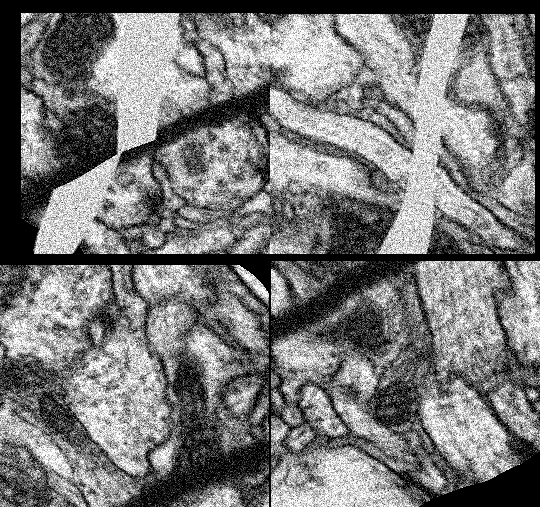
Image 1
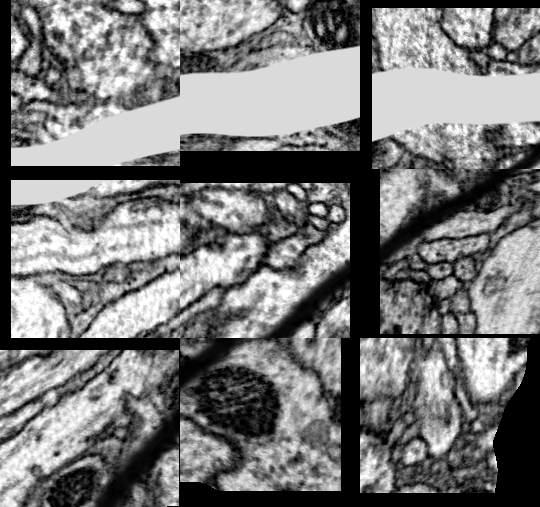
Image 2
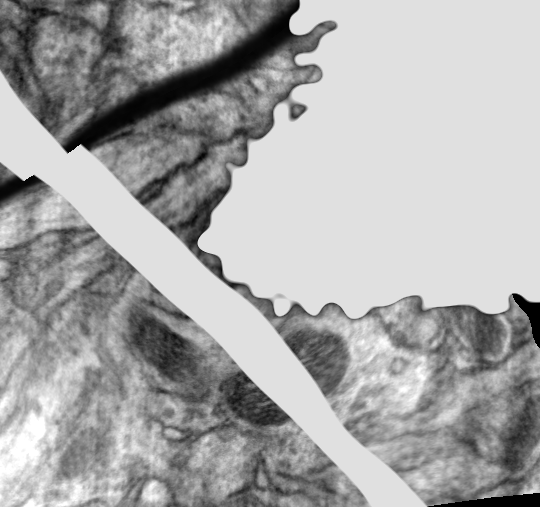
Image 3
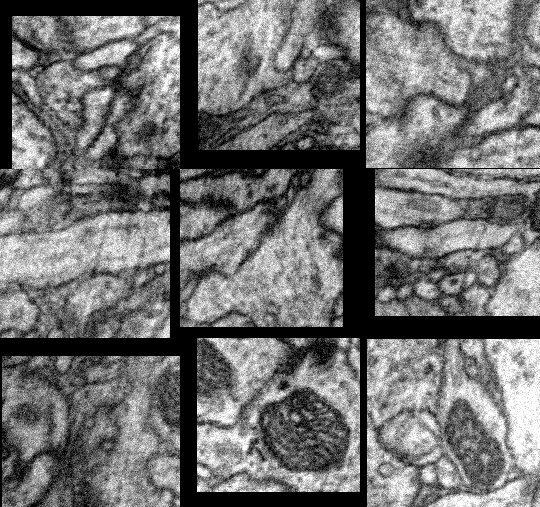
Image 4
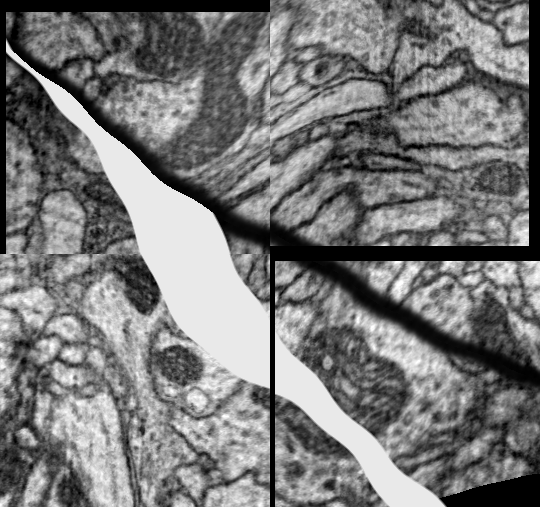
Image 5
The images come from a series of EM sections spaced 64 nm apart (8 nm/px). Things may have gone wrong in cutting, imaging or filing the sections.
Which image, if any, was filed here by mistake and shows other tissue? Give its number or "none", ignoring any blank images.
none

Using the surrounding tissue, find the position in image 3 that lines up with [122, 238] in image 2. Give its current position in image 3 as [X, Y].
[54, 213]

